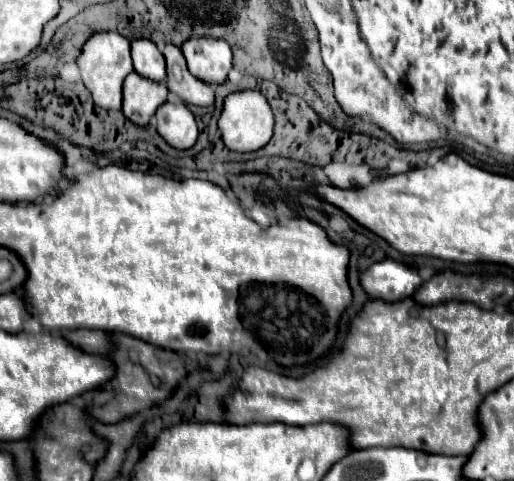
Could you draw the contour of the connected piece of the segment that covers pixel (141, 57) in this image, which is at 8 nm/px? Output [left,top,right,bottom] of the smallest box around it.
[130,39,166,81]

